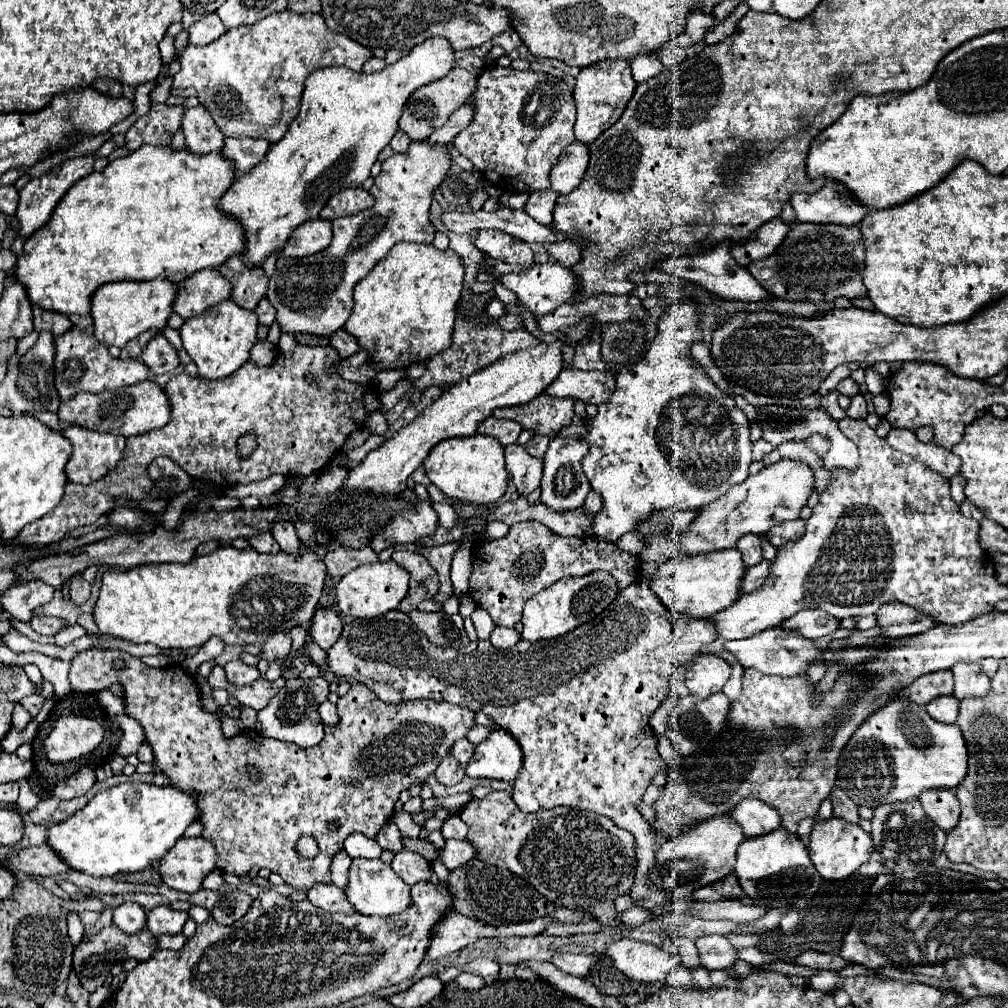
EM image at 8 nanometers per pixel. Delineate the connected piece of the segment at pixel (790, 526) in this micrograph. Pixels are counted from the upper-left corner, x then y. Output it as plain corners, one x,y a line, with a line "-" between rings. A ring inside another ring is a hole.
792,520
792,522
782,522
782,524
776,524
774,528
770,528
770,532
766,532
766,540
780,548
782,544
790,542
790,540
798,540
798,536
802,536
804,532
804,520

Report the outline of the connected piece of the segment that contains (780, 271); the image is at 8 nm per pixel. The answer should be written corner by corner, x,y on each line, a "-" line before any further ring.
794,224
786,240
766,260
748,264
750,274
768,292
782,300
792,302
834,302
840,296
862,298
868,294
862,282
864,270
864,238
860,226
836,226
836,224

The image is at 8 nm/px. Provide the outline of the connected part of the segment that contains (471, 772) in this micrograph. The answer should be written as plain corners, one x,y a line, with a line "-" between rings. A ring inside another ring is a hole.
494,730
476,746
474,756
466,766
466,774
474,778
514,780
522,768
522,748
506,730

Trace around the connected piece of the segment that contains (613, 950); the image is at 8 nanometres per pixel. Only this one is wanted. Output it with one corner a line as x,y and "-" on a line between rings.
630,938
614,942
606,954
614,960
614,966
620,972
638,982
666,982
668,974
680,964
678,956

